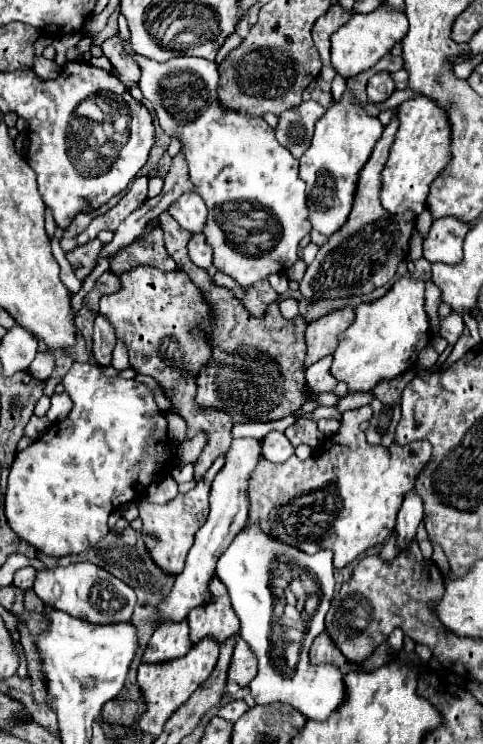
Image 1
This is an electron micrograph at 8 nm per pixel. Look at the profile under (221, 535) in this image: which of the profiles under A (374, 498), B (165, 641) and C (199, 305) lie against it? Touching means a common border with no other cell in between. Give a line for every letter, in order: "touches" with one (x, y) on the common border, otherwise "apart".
A: touches (247, 491)
B: touches (171, 621)
C: touches (229, 446)

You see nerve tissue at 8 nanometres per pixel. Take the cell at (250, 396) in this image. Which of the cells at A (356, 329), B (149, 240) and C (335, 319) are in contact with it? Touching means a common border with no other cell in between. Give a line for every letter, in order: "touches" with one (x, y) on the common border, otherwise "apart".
A: apart
B: touches (165, 247)
C: touches (305, 347)

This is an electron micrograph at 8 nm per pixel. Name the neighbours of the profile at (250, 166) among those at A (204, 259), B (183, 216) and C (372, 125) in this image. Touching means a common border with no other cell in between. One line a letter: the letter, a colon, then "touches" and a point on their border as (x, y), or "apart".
A: touches (210, 246)
B: touches (205, 207)
C: touches (305, 193)

